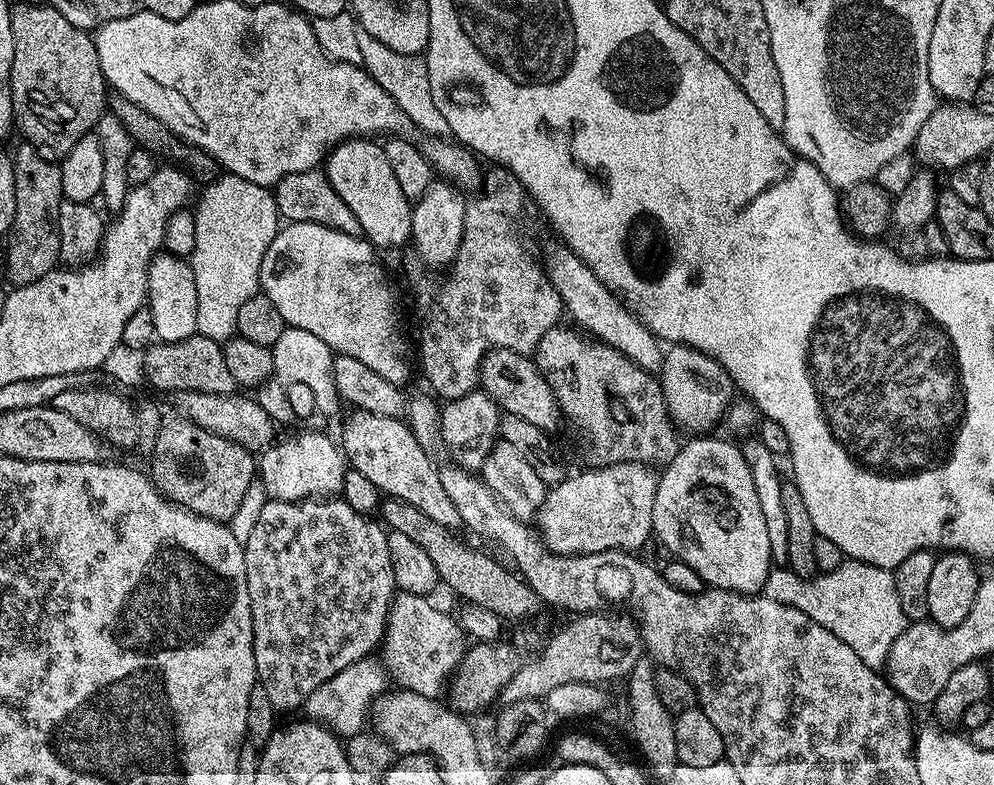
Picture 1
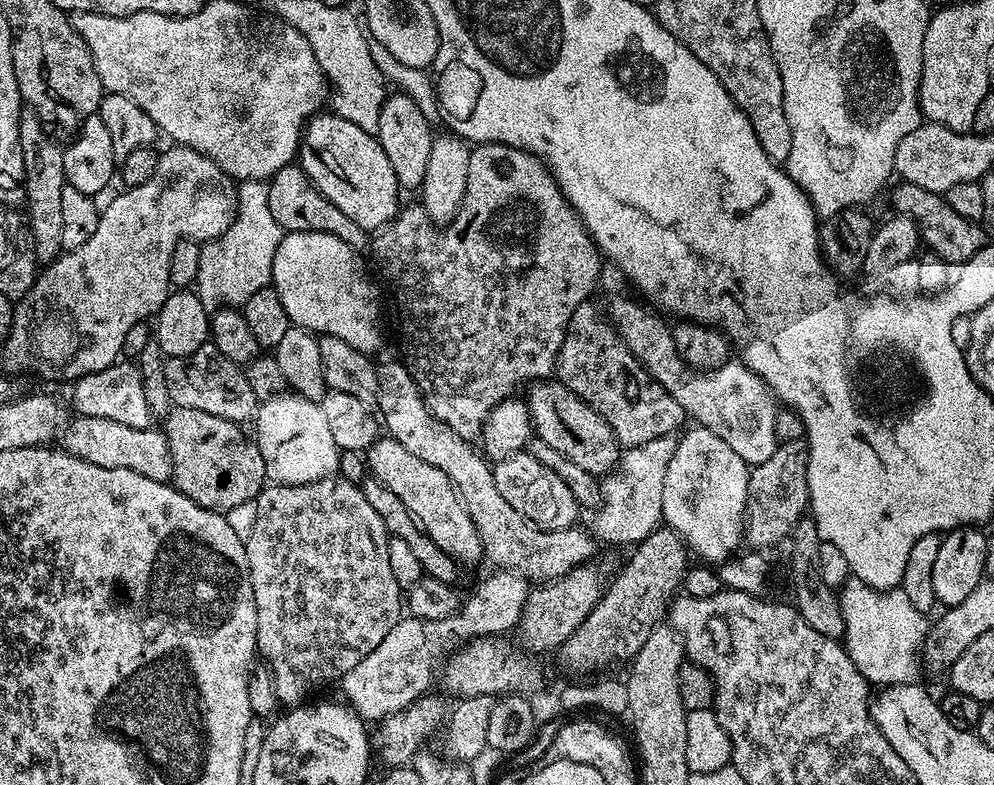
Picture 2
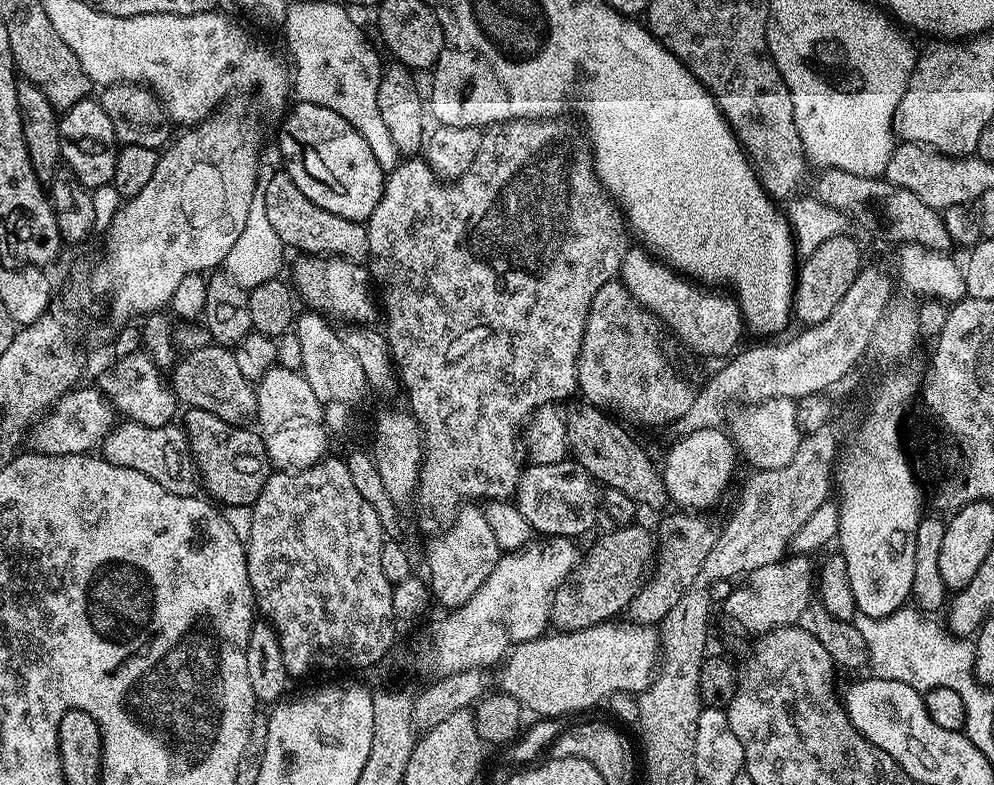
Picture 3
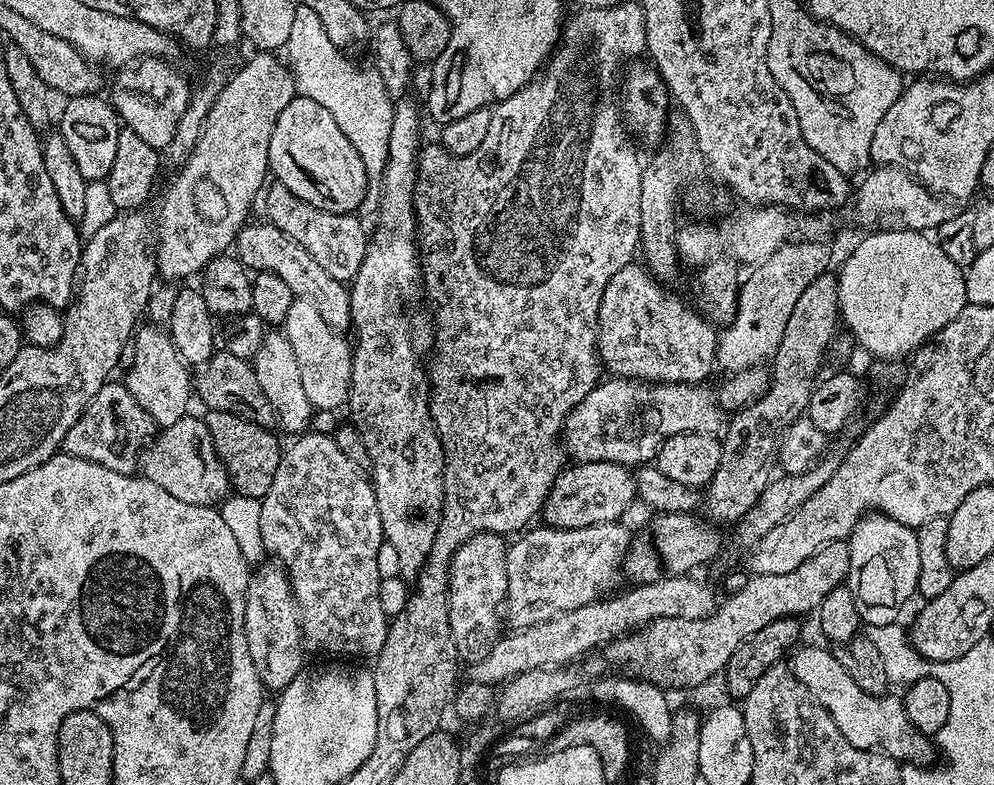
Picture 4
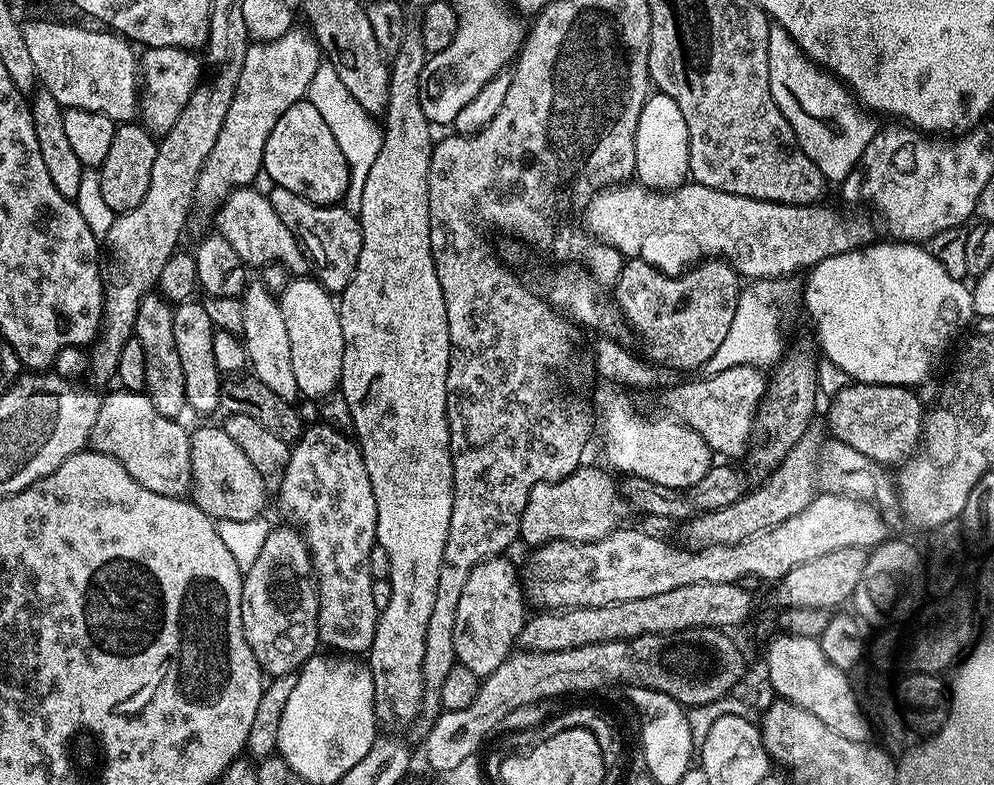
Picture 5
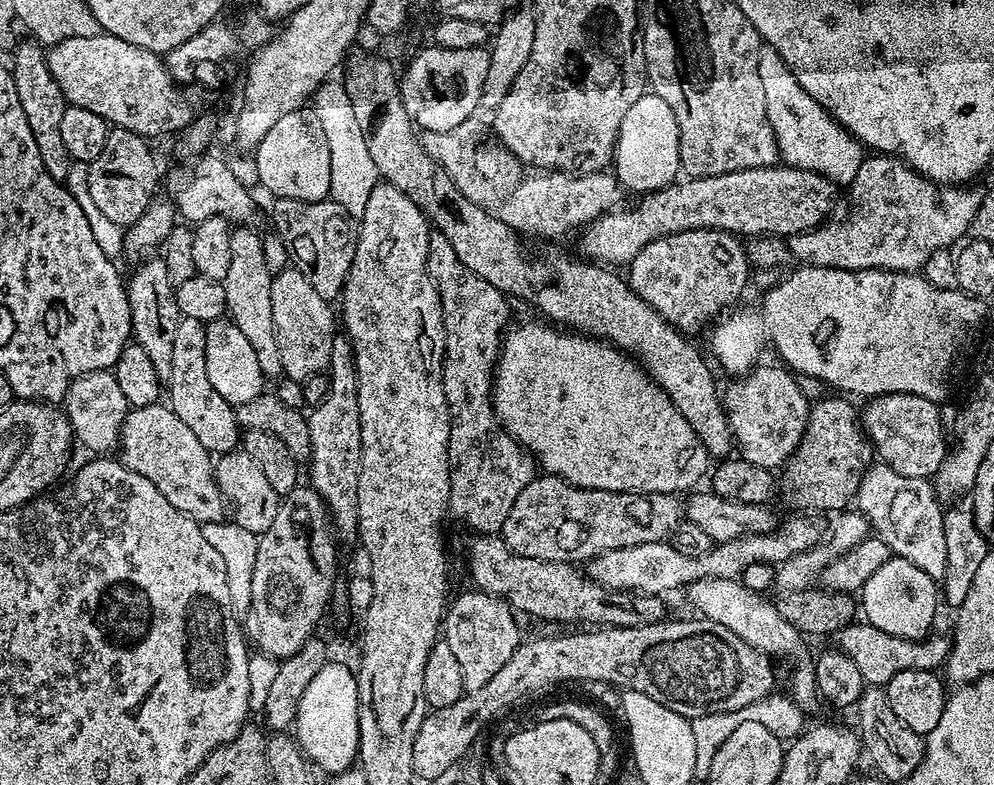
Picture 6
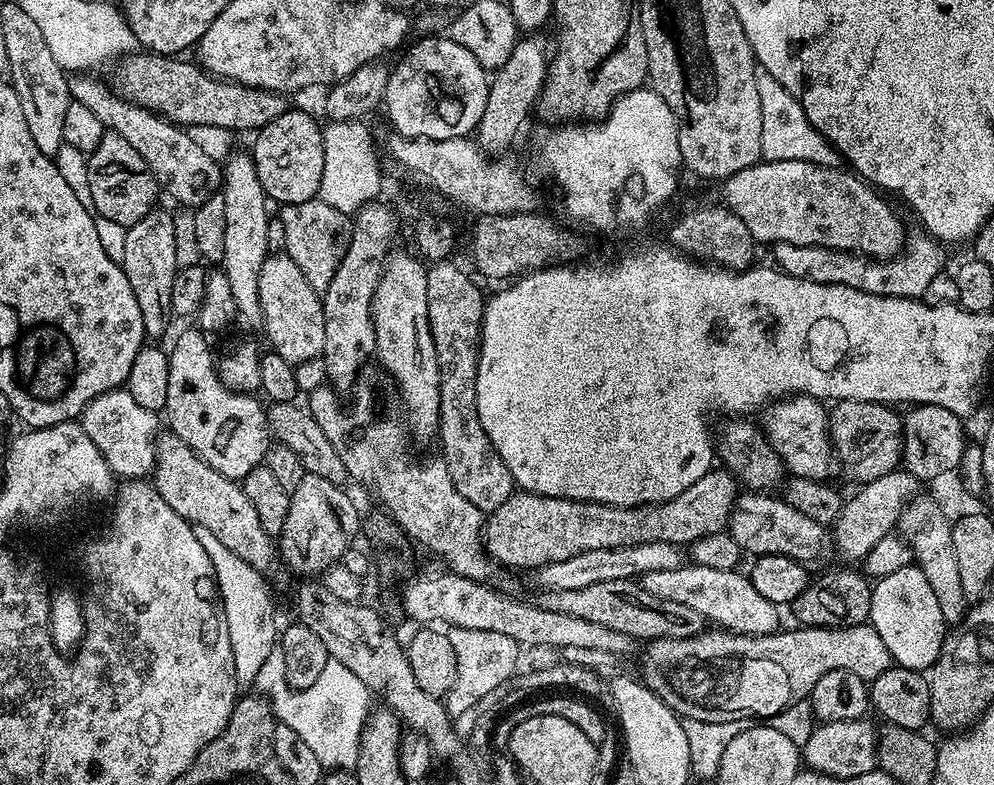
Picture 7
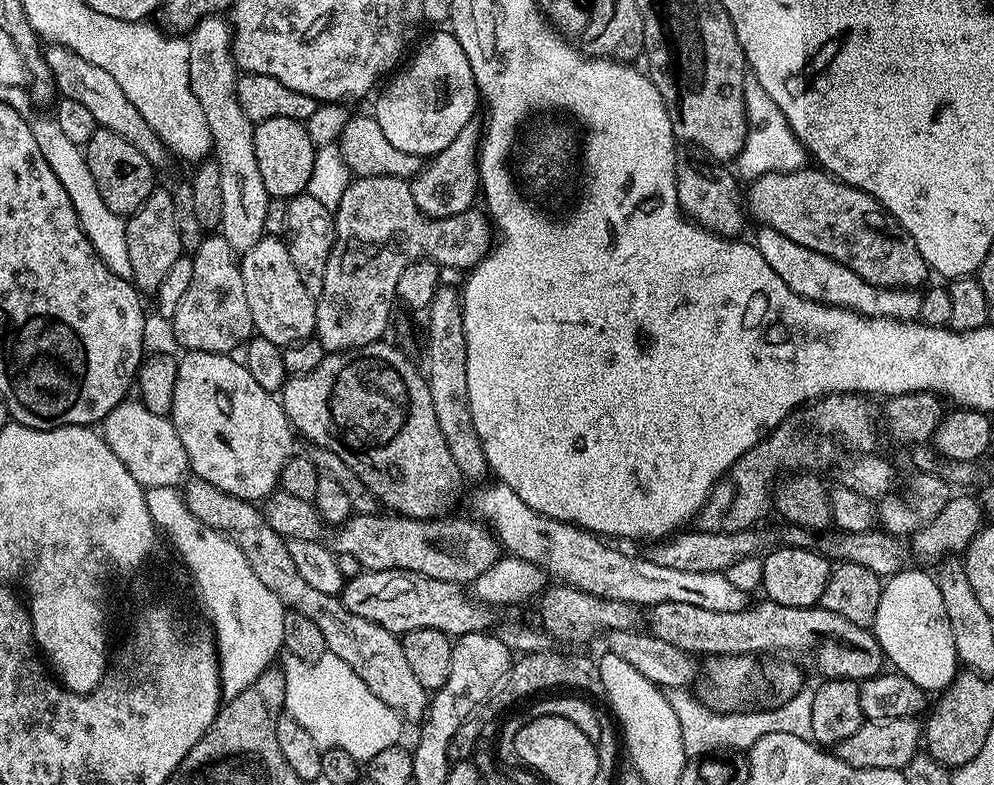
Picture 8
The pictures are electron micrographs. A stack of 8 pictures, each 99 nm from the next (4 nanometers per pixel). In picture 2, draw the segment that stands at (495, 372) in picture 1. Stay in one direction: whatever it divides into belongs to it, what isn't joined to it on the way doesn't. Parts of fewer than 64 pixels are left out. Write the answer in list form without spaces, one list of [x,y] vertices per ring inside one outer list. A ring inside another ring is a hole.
[[[556,378],[533,383],[527,392],[528,412],[532,415],[532,426],[539,440],[570,458],[575,465],[582,466],[594,477],[603,477],[616,468],[622,445],[616,441],[614,430],[606,422],[606,418],[602,418],[602,414],[598,414],[594,406],[578,398],[574,390],[570,390]]]

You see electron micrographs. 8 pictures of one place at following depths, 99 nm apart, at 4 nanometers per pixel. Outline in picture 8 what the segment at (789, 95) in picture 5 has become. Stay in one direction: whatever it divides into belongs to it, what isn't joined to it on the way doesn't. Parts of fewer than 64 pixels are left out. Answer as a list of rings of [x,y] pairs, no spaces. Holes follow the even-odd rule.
[[[748,86],[744,90],[744,107],[748,118],[748,136],[744,139],[744,148],[734,157],[735,171],[741,177],[744,175],[748,182],[771,172],[797,171],[805,163],[803,160],[806,160],[806,153],[778,106],[770,102],[770,98],[759,86]]]

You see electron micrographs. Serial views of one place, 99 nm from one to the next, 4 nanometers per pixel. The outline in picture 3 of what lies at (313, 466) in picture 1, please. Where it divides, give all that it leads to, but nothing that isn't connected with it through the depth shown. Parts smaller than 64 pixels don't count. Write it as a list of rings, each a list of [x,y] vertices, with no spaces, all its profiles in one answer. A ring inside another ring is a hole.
[[[274,366],[255,385],[255,390],[258,431],[264,437],[271,463],[280,470],[295,470],[309,468],[323,460],[329,451],[330,437],[324,423],[325,405],[314,398],[314,390],[310,390],[310,382],[306,382],[303,371]]]

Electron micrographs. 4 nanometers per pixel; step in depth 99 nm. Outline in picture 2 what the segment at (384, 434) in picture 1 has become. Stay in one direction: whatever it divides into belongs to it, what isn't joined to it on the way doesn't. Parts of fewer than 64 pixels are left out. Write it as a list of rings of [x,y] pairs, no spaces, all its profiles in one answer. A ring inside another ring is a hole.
[[[377,438],[366,452],[367,471],[371,479],[382,482],[386,490],[390,490],[410,510],[413,518],[420,523],[420,529],[446,554],[455,556],[461,565],[472,564],[476,559],[484,556],[482,538],[466,510],[466,506],[460,501],[456,488],[450,482],[438,466],[430,466],[430,462],[422,462],[415,454],[410,454],[402,442],[391,438]]]

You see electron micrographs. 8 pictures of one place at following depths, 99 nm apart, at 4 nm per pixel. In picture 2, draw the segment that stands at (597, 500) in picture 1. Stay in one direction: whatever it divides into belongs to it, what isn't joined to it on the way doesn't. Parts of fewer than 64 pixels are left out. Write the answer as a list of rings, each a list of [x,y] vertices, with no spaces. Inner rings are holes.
[[[664,435],[621,453],[615,470],[607,473],[601,481],[602,498],[598,508],[600,517],[594,522],[594,534],[598,540],[600,538],[608,544],[635,546],[661,525],[666,471],[677,450],[677,442],[675,435]]]

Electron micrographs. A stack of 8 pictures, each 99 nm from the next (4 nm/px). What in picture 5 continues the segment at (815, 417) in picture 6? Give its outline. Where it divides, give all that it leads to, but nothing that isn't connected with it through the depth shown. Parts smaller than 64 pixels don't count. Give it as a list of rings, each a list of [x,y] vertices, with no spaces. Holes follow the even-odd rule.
[[[812,423],[808,432],[798,438],[796,445],[786,454],[786,458],[778,467],[763,477],[756,489],[745,491],[744,496],[722,510],[693,515],[691,520],[683,521],[679,529],[679,539],[688,550],[709,548],[710,546],[730,546],[750,538],[767,528],[786,522],[786,518],[794,518],[794,514],[802,514],[806,506],[818,495],[818,461],[820,446],[826,439],[826,432],[819,423]]]

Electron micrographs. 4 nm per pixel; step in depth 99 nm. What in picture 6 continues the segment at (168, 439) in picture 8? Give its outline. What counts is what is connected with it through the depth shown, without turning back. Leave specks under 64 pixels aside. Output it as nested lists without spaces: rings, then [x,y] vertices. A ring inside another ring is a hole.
[[[115,371],[91,372],[79,376],[68,385],[68,392],[62,401],[62,411],[72,423],[72,432],[77,441],[80,440],[92,454],[108,454],[120,442],[120,427],[128,417],[130,405],[118,386]]]

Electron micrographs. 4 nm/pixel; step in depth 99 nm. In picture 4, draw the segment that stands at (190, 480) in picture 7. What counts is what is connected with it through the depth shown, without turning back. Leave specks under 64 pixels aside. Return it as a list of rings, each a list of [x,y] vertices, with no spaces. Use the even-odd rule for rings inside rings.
[[[109,382],[94,394],[78,422],[70,426],[62,448],[69,456],[86,458],[86,462],[98,462],[98,466],[106,466],[106,470],[118,470],[118,474],[131,476],[137,471],[140,454],[153,439],[157,428],[150,414],[134,402],[127,383]]]

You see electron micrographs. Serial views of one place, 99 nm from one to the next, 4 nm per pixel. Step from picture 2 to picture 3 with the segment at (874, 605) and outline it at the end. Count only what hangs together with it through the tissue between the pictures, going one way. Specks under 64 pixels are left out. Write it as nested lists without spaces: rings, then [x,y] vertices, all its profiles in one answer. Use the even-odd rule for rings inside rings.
[[[900,606],[882,618],[857,615],[854,623],[866,642],[871,675],[877,680],[906,682],[906,686],[914,686],[918,690],[946,686],[958,693],[964,680],[968,680],[968,684],[978,683],[974,660],[969,649],[967,652],[964,648],[944,648],[935,656],[920,641],[920,632],[916,627],[919,626],[921,617],[912,616],[911,611],[913,612],[911,607]]]

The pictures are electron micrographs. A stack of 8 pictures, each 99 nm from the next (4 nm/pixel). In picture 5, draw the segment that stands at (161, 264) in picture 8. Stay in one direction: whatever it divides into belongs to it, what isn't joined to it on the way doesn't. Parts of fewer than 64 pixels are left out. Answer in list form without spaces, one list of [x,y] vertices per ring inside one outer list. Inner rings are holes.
[[[159,294],[142,298],[138,306],[138,318],[134,338],[142,342],[142,354],[146,354],[146,386],[144,392],[154,402],[158,414],[173,418],[183,417],[186,402],[186,382],[182,374],[182,362],[178,359],[178,346],[174,342],[174,308]]]

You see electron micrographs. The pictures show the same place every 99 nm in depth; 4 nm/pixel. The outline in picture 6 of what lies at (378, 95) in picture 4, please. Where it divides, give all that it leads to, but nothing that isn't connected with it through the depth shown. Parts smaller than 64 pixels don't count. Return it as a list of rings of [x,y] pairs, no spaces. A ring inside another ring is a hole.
[[[329,78],[313,93],[312,109],[325,130],[326,142],[330,148],[330,184],[329,195],[336,204],[342,206],[353,218],[358,218],[365,212],[369,202],[370,191],[380,182],[379,172],[374,160],[367,149],[366,138],[362,130],[358,129],[355,121],[354,108],[350,103],[349,95],[341,81]]]

